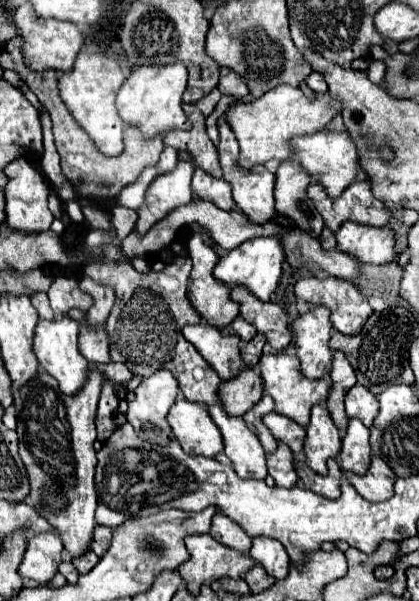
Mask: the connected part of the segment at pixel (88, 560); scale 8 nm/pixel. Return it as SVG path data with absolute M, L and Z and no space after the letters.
M87 550L87 554L83 554L83 556L79 556L79 558L75 558L73 560L73 564L75 564L75 568L79 570L79 574L87 574L93 566L95 566L95 562L99 560L99 556L93 552L93 550Z

